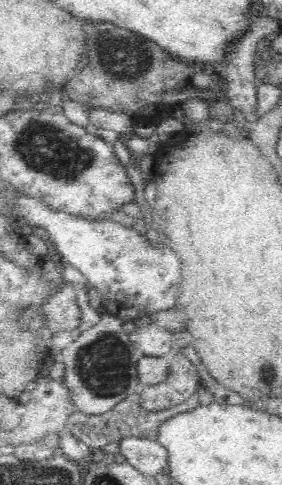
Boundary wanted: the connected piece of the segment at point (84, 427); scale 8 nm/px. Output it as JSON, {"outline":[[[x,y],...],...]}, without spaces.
{"outline":[[[202,385],[186,402],[181,402],[169,409],[150,410],[146,407],[142,407],[142,403],[140,403],[140,393],[141,392],[130,395],[126,400],[123,400],[120,404],[112,407],[112,410],[108,410],[108,412],[104,414],[88,415],[80,411],[70,414],[70,418],[68,418],[65,425],[65,431],[74,434],[74,436],[90,445],[94,450],[106,446],[106,444],[120,442],[122,438],[128,437],[156,440],[156,438],[158,438],[158,430],[160,430],[160,426],[162,426],[166,420],[174,418],[176,414],[188,412],[199,406],[206,406],[216,402],[212,390]]]}

